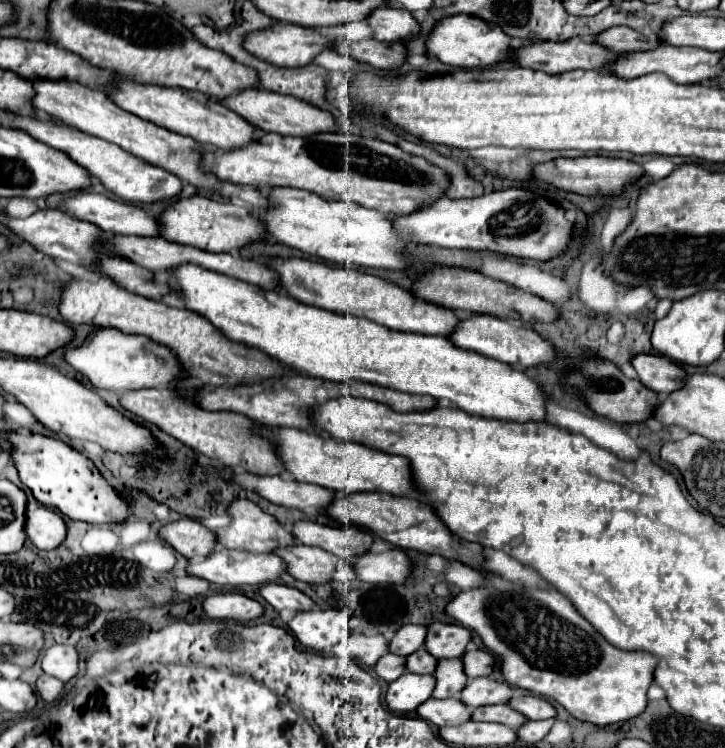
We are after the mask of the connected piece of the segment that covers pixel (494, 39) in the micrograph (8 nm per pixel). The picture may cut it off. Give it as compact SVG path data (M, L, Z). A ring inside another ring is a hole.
M453 14L453 16L443 16L431 30L431 34L425 40L427 56L437 58L443 64L455 66L455 68L487 68L495 62L501 62L507 58L511 50L511 38L499 28L499 26L489 26L481 18L467 16L467 14Z

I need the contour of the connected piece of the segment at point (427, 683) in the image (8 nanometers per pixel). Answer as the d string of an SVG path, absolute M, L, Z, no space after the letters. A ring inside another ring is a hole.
M401 674L395 682L389 682L387 688L387 706L399 714L411 714L415 708L425 702L433 692L433 676L429 674Z

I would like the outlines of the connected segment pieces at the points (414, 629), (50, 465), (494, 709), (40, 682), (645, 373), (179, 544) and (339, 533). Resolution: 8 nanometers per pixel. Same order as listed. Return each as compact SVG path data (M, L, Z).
M405 624L405 626L401 626L397 630L397 634L393 636L393 640L389 642L389 652L397 654L397 656L413 654L417 648L423 646L425 634L427 634L427 628L425 626Z
M7 430L3 432L3 438L11 444L11 458L21 482L33 492L37 502L55 508L73 520L91 524L115 524L125 520L129 512L127 502L107 484L105 478L101 478L93 462L69 444L27 430Z
M493 704L493 706L475 708L471 714L471 720L499 722L499 724L505 724L505 726L517 730L517 726L521 726L521 722L525 722L525 716L517 714L517 710L509 708L507 704Z
M43 674L43 676L37 678L37 694L47 702L53 702L61 694L61 690L63 690L61 680L57 680L57 678L49 676L49 674Z
M637 354L631 360L639 380L653 392L669 394L677 388L681 388L681 382L685 382L685 372L665 356L655 354Z
M181 518L177 522L165 524L159 530L159 536L187 560L205 558L205 554L209 554L209 550L215 546L213 534L191 518Z
M295 522L291 528L295 540L307 546L323 548L339 558L353 558L367 552L373 544L373 536L369 532L361 532L359 528L333 528L317 522Z

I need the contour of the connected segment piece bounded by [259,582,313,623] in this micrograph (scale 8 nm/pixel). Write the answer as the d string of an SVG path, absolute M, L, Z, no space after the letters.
M263 584L259 586L259 594L275 608L285 623L295 616L297 610L307 610L313 606L313 602L303 592L285 584Z

